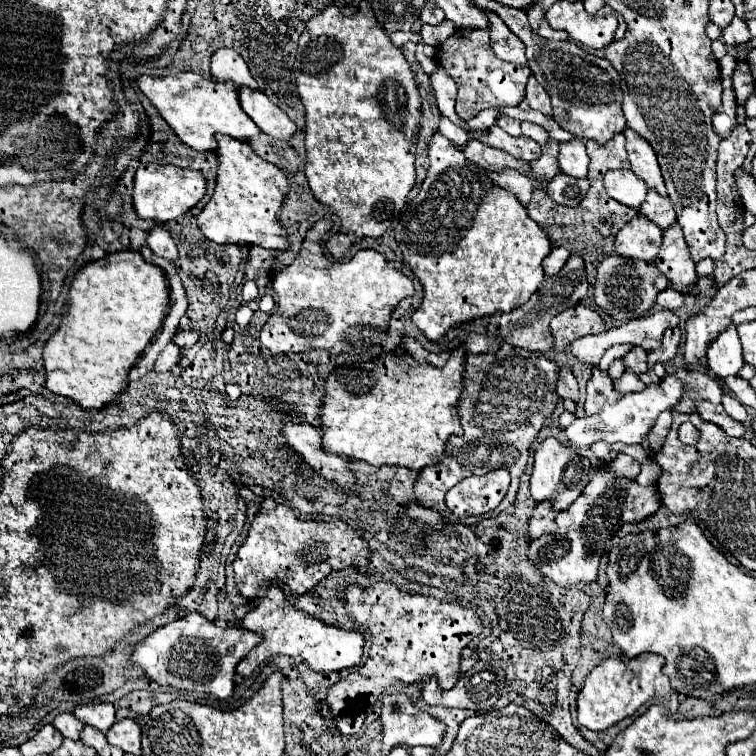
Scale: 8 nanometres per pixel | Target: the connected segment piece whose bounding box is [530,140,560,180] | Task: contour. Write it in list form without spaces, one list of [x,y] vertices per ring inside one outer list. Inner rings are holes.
[[[550,140],[550,144],[546,144],[542,150],[540,160],[530,162],[530,166],[532,166],[534,176],[546,178],[546,180],[550,180],[554,172],[560,172],[560,166],[558,166],[558,142]]]

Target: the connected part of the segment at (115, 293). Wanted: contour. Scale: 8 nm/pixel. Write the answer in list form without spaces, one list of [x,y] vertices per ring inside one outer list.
[[[114,252],[104,260],[94,260],[86,264],[74,278],[70,288],[70,308],[62,320],[60,330],[46,342],[44,348],[44,368],[46,368],[46,388],[54,394],[72,398],[84,410],[100,410],[118,400],[118,396],[128,388],[128,372],[154,338],[164,322],[164,312],[168,308],[170,288],[166,274],[160,266],[146,262],[138,252]]]

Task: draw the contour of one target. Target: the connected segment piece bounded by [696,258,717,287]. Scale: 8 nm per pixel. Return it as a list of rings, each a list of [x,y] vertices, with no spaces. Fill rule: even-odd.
[[[704,258],[704,260],[700,260],[698,264],[696,264],[696,282],[700,280],[700,278],[710,278],[713,280],[714,287],[717,287],[714,281],[714,260],[712,258]]]

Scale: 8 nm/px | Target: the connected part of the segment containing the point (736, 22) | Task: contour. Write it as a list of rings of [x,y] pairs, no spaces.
[[[736,16],[736,18],[732,20],[732,24],[722,30],[722,40],[724,40],[724,44],[728,44],[728,46],[738,46],[738,44],[748,42],[748,40],[750,40],[750,32],[748,32],[746,22]]]

